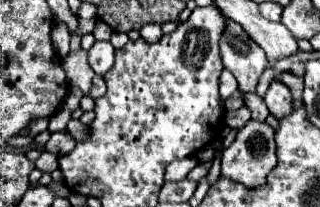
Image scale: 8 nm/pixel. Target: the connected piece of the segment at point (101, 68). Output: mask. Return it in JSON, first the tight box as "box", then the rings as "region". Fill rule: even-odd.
{"box":[88,41,114,75],"region":[[[96,41],[88,51],[88,63],[98,75],[106,75],[106,71],[114,65],[114,47],[110,41]]]}

